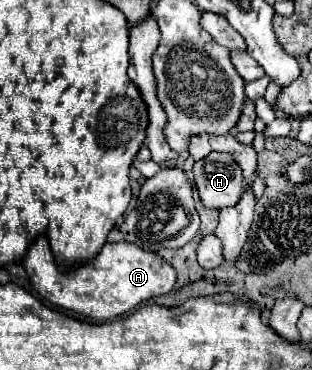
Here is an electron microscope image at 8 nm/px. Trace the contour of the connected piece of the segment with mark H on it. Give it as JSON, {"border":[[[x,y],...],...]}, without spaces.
{"border":[[[211,152],[207,158],[195,162],[193,182],[207,208],[225,208],[237,204],[239,196],[247,190],[243,170],[231,156],[223,152]]]}

